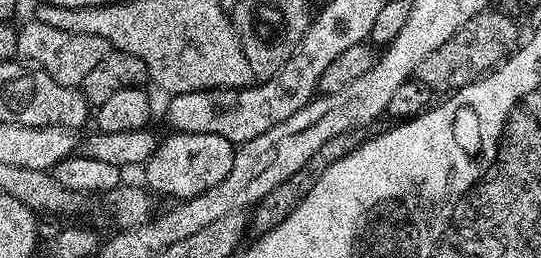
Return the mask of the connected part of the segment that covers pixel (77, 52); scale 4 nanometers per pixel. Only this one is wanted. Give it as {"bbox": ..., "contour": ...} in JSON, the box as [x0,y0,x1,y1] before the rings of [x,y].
{"bbox":[16,19,110,88],"contour":[[[29,19],[29,24],[19,25],[18,50],[16,60],[23,62],[41,72],[50,74],[54,82],[67,88],[80,88],[86,74],[106,58],[110,45],[106,38],[98,38],[98,34],[78,34],[70,30],[58,30],[54,26],[46,26],[46,22]]]}

